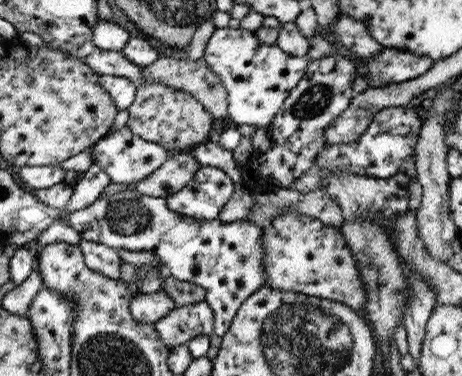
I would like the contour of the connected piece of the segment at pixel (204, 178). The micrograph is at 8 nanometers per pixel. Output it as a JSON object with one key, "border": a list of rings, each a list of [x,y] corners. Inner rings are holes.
{"border":[[[201,166],[179,191],[164,197],[165,205],[195,221],[209,221],[231,197],[234,184],[218,167]]]}

